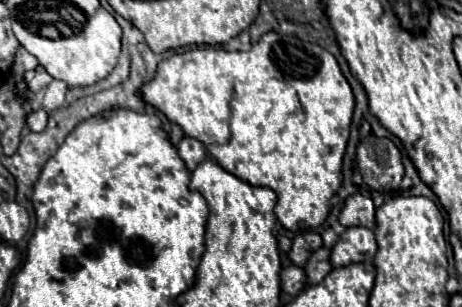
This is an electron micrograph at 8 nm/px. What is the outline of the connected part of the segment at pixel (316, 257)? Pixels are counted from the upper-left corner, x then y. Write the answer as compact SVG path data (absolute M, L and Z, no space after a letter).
M321 247L321 249L311 253L311 257L309 257L307 265L305 265L305 271L307 271L307 277L309 277L311 285L321 283L325 279L325 275L333 269L329 257L331 257L331 249L329 247Z

